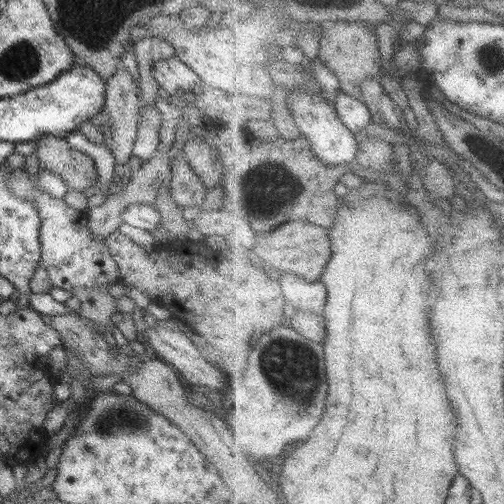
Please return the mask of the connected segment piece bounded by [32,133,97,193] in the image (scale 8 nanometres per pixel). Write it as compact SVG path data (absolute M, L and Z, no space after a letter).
M40 133L32 142L36 144L34 154L41 166L57 174L70 191L83 193L86 187L97 183L97 168L93 158L72 148L65 138Z

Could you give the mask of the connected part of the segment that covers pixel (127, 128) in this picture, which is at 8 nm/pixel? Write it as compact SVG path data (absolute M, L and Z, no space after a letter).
M120 64L114 77L105 83L103 109L113 118L110 133L112 133L112 154L115 162L126 167L137 137L140 102L141 99L136 95L134 78Z

